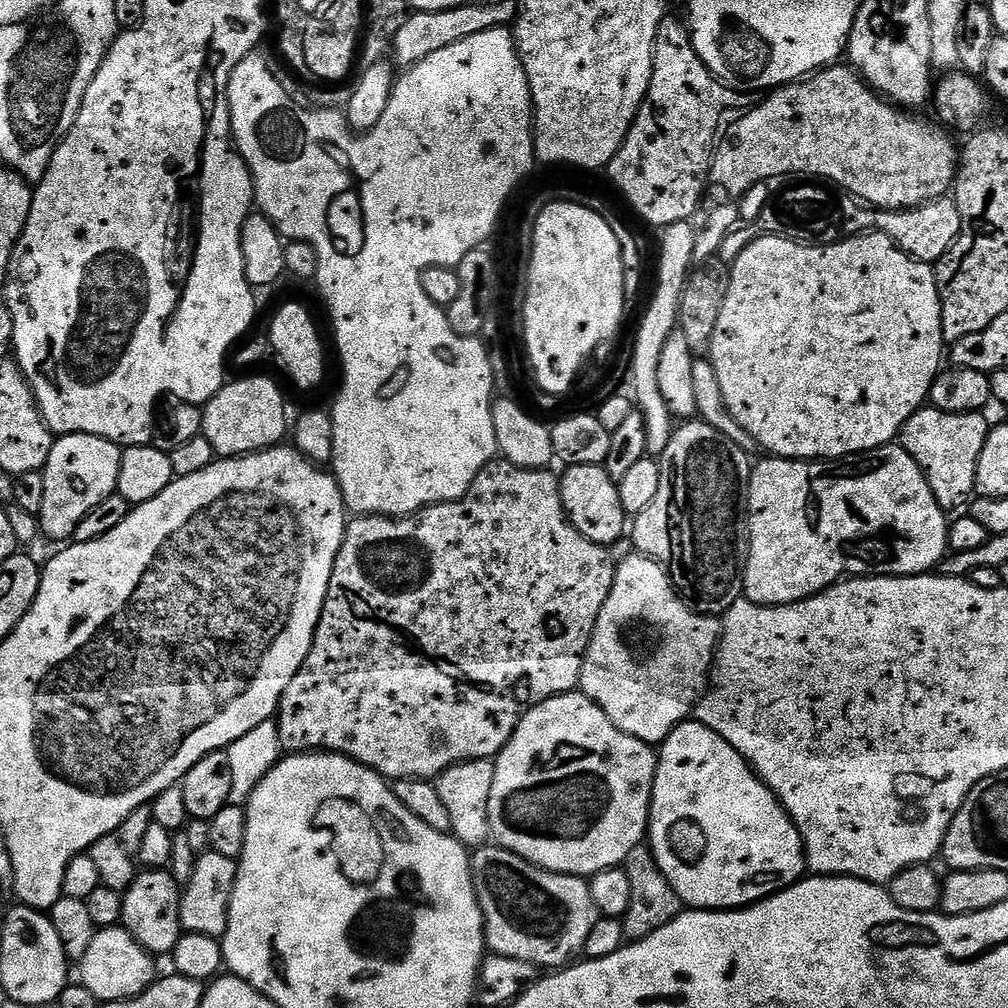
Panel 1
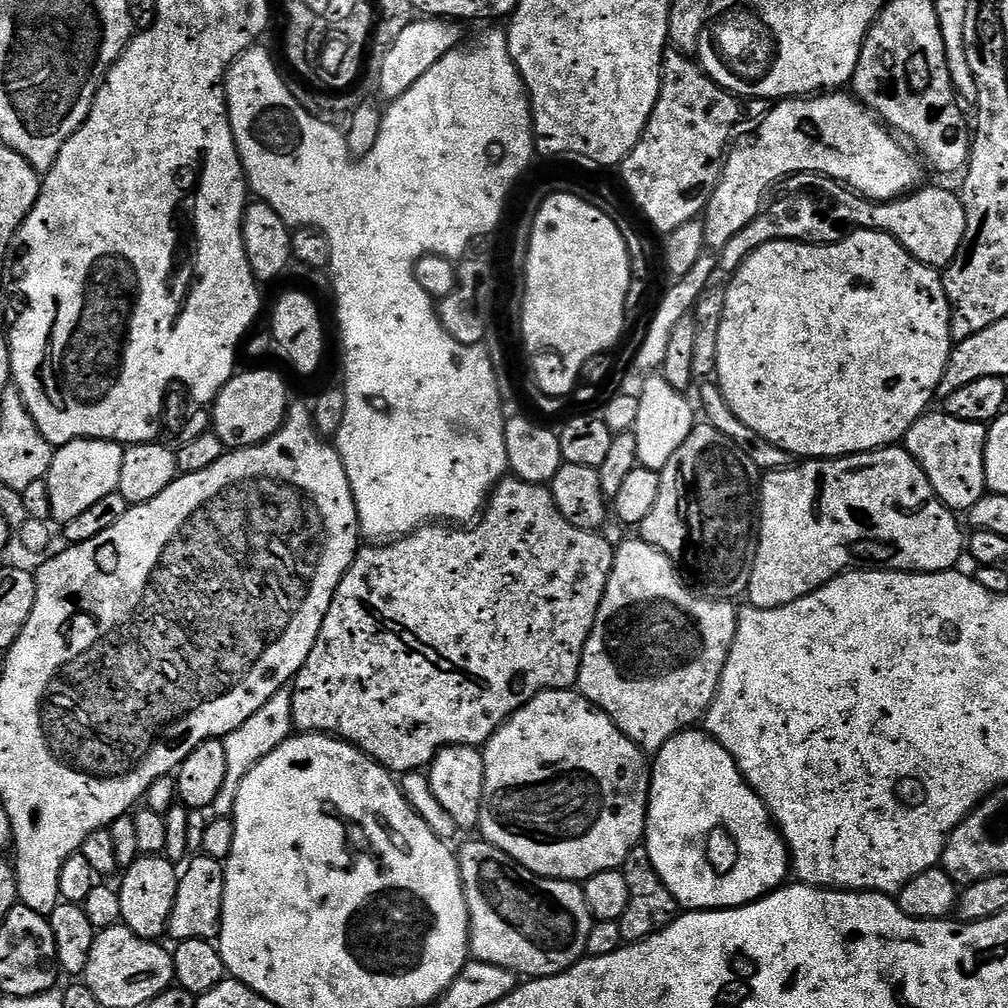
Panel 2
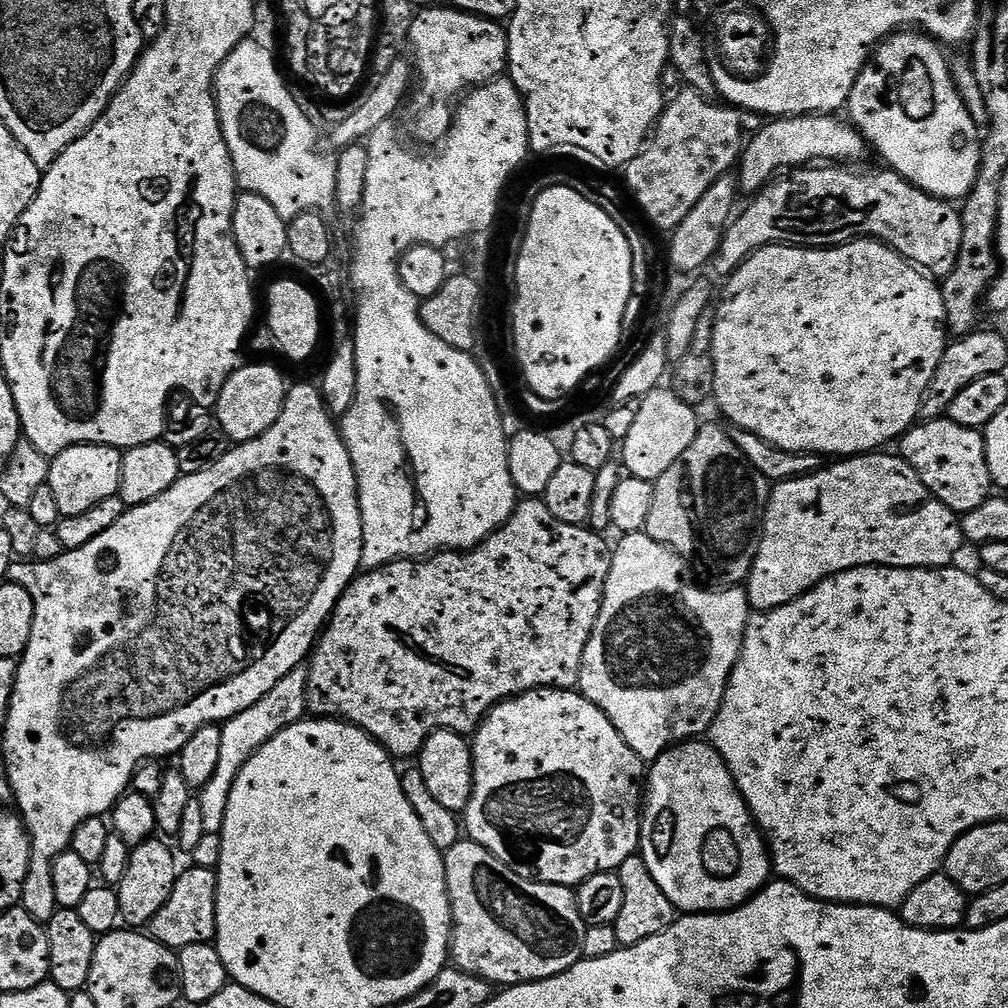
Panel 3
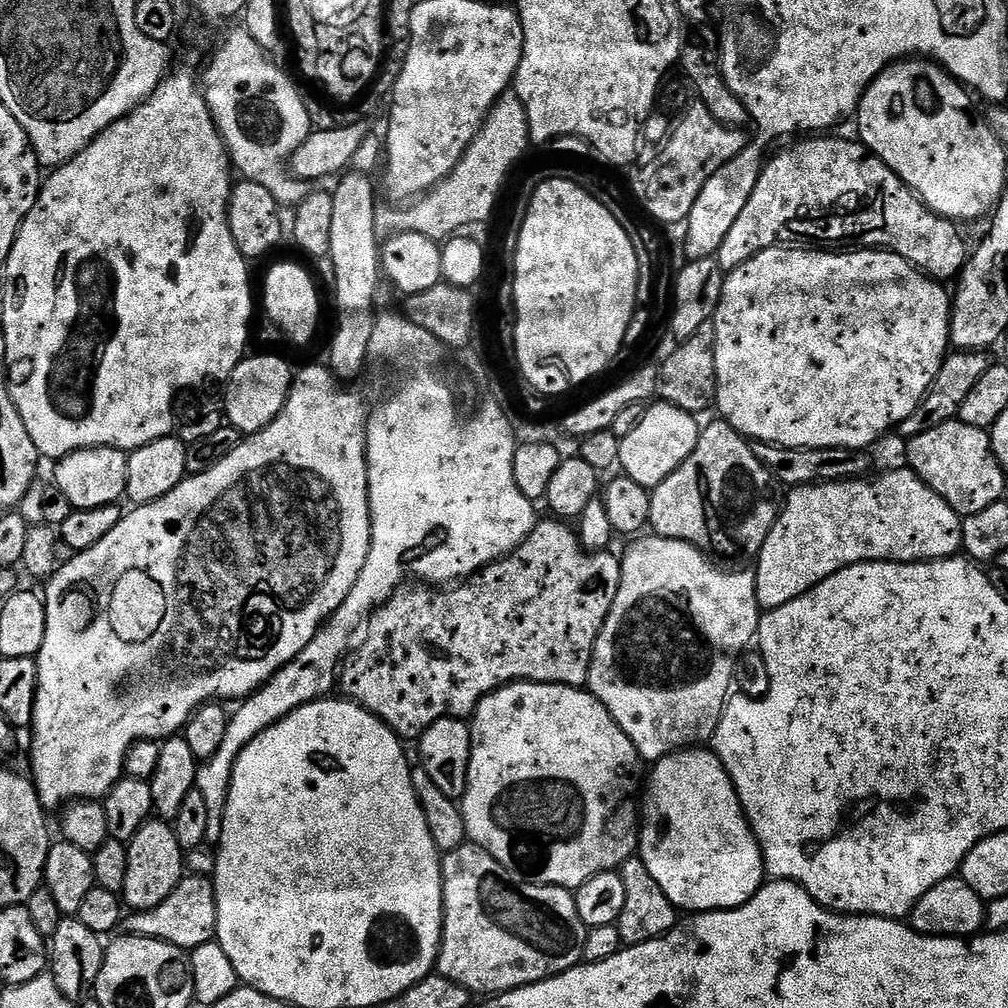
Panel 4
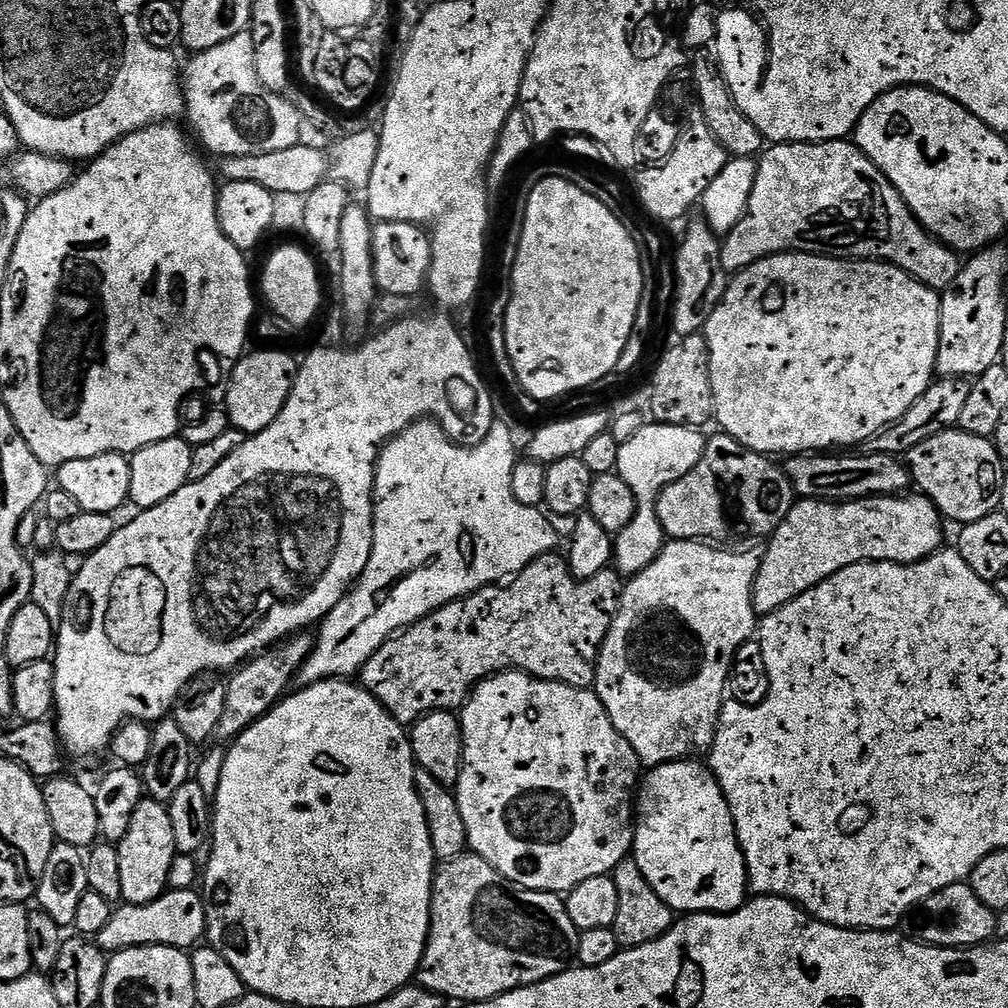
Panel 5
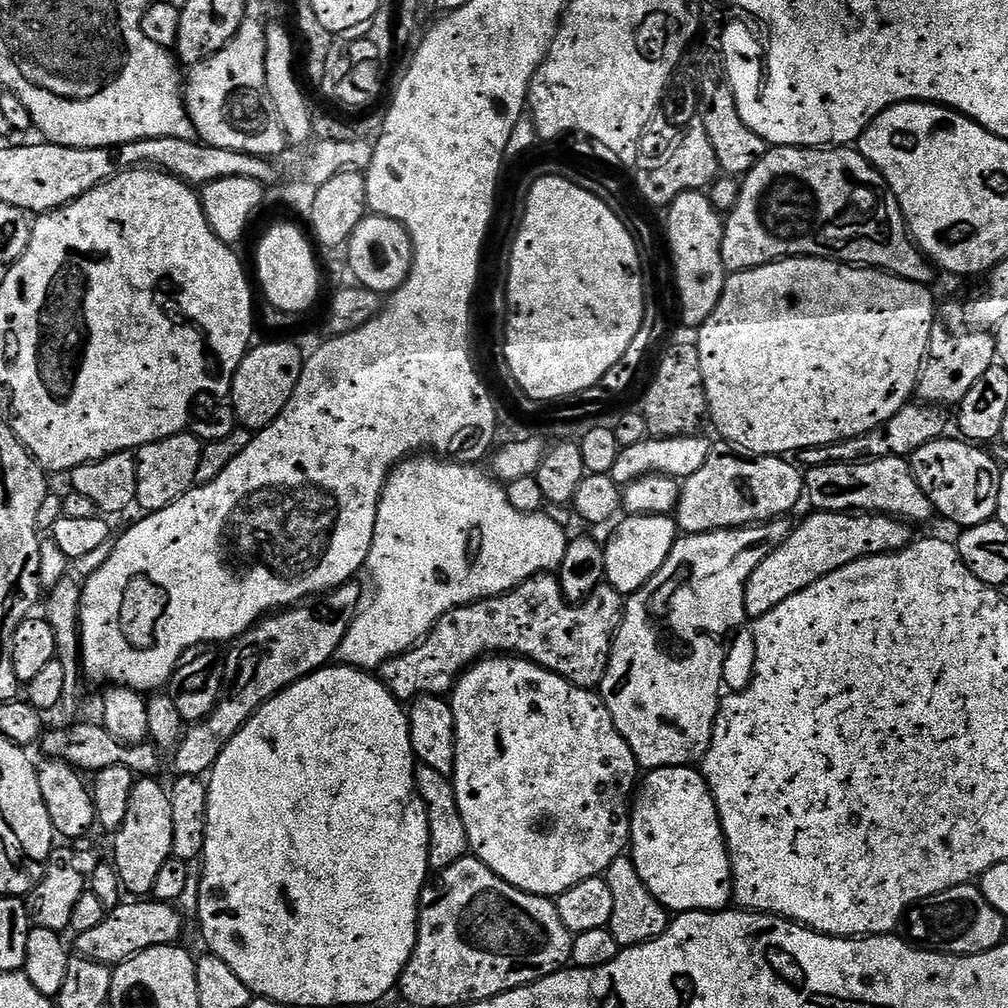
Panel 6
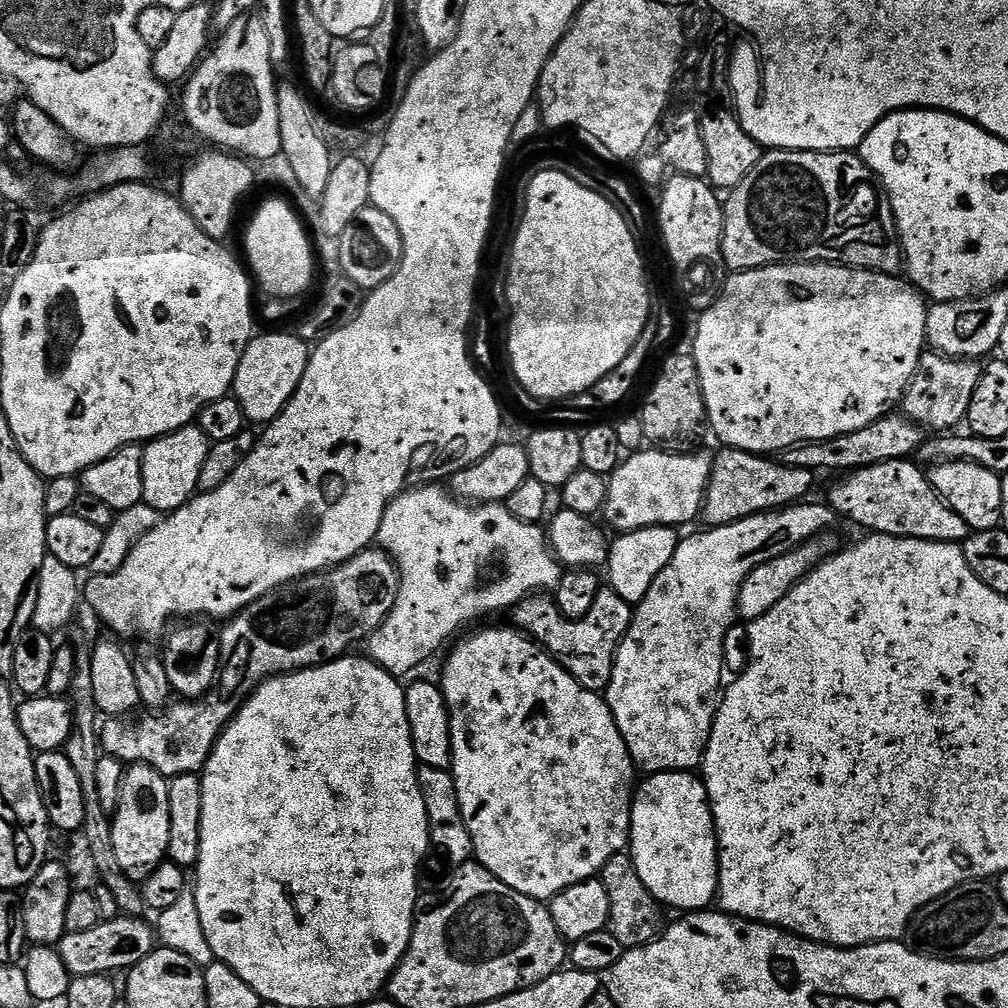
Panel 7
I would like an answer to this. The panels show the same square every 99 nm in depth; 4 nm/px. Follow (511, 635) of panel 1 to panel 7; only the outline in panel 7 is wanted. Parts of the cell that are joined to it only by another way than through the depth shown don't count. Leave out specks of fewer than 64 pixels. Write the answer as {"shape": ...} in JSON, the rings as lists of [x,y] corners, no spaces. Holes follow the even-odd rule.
{"shape":[[[609,586],[601,587],[598,598],[588,615],[582,620],[567,620],[556,607],[555,599],[548,594],[533,594],[516,605],[515,627],[529,635],[544,651],[556,660],[586,690],[600,694],[605,691],[612,677],[612,664],[616,650],[628,628],[632,625],[633,605],[627,604]]]}

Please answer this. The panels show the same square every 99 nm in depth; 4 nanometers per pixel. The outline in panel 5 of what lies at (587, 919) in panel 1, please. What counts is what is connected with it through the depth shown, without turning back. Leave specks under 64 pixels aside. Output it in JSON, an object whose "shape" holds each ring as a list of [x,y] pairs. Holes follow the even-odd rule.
{"shape":[[[475,854],[443,861],[432,877],[432,917],[422,954],[418,983],[421,988],[452,1000],[492,1000],[515,988],[525,988],[568,971],[576,955],[580,933],[570,922],[565,897],[555,892],[535,892],[510,882],[490,862]]]}

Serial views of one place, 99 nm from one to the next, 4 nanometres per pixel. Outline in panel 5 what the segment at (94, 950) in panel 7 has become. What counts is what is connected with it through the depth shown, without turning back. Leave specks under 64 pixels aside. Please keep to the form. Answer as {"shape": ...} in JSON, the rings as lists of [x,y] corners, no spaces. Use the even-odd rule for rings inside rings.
{"shape":[[[196,890],[167,891],[154,902],[113,907],[110,922],[97,934],[94,942],[105,954],[142,946],[170,946],[192,950],[205,939],[208,931],[208,905]]]}

